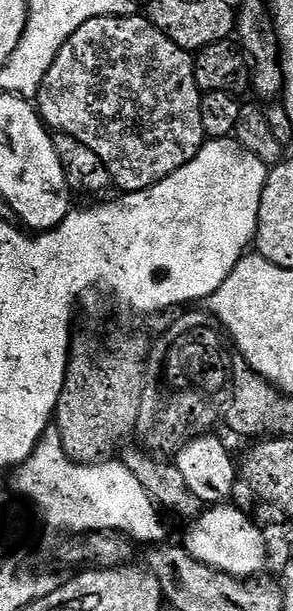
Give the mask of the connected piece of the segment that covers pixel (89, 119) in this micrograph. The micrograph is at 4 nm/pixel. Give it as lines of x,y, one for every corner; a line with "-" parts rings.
146,16
94,18
57,52
53,68
45,72
37,99
40,118
52,131
68,134
101,156
101,164
111,174
120,191
147,190
165,180
177,168
189,164
203,146
205,135
201,124
203,94
195,79
195,60
169,36
165,36

